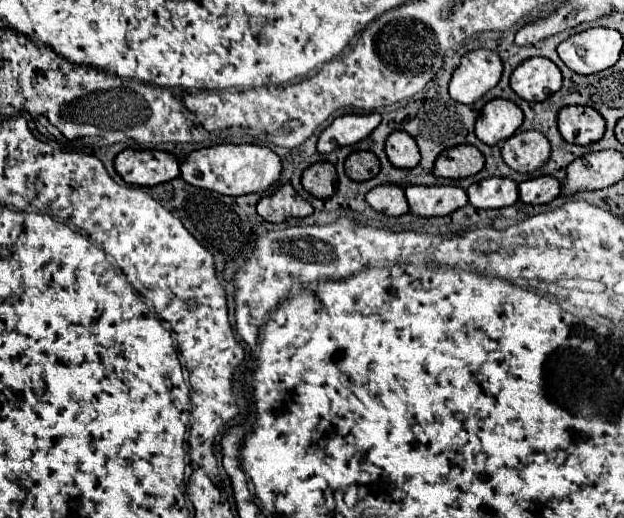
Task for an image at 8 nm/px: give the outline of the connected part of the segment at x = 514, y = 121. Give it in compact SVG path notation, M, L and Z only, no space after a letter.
M505 98L489 100L475 124L475 134L481 142L493 146L507 140L523 122L523 112L517 104Z

